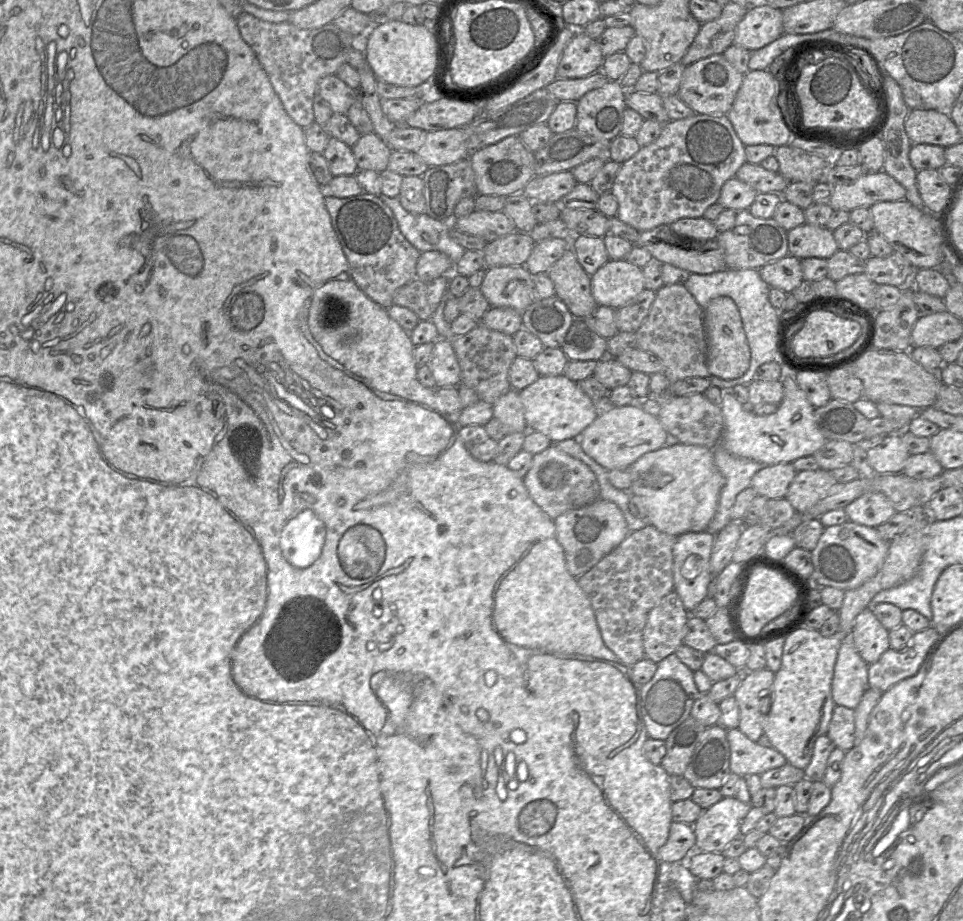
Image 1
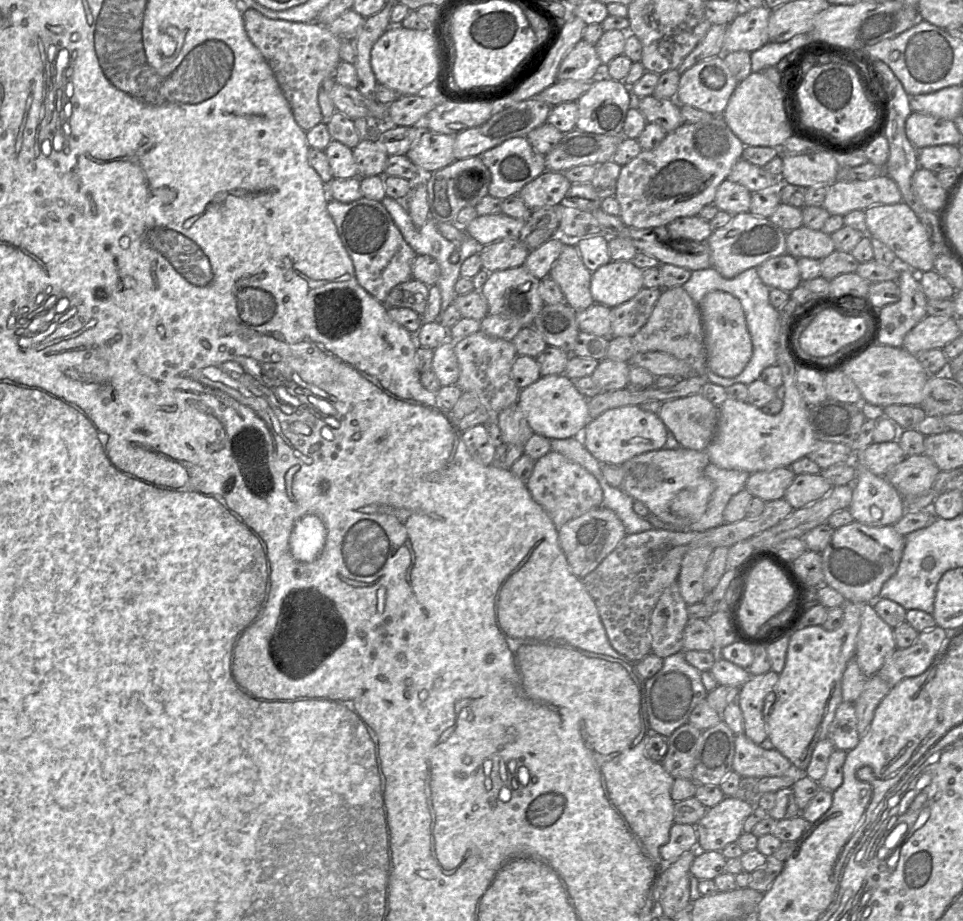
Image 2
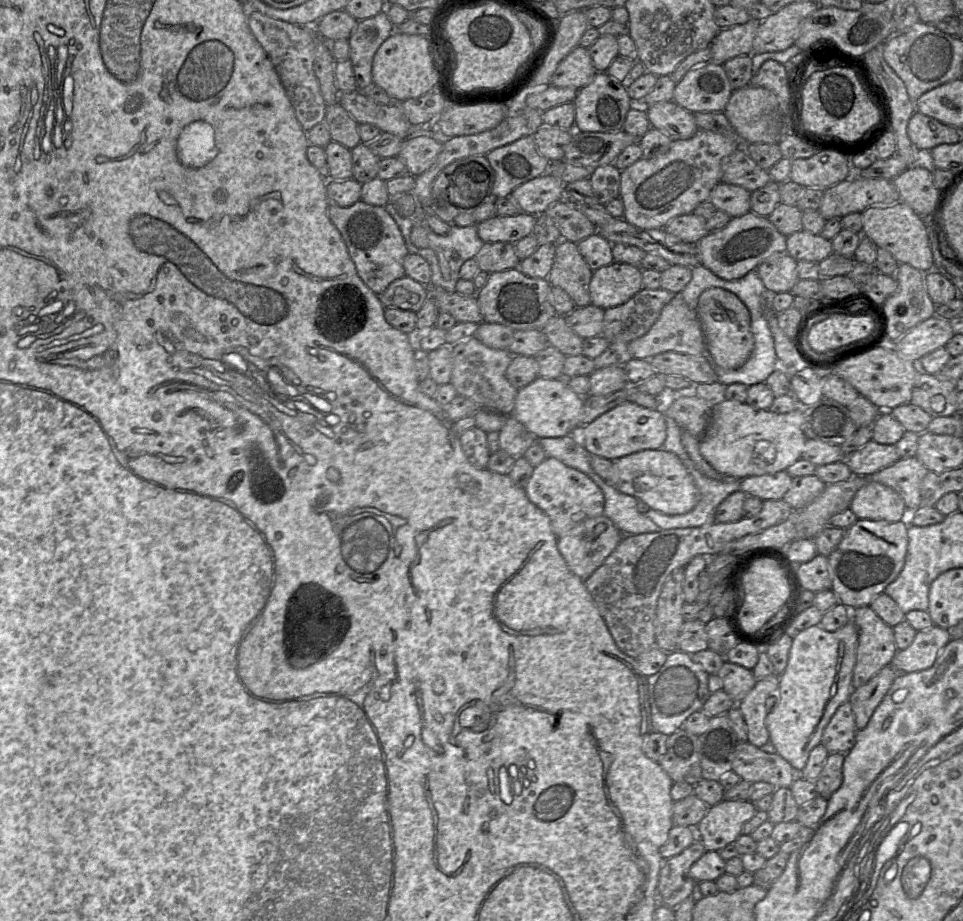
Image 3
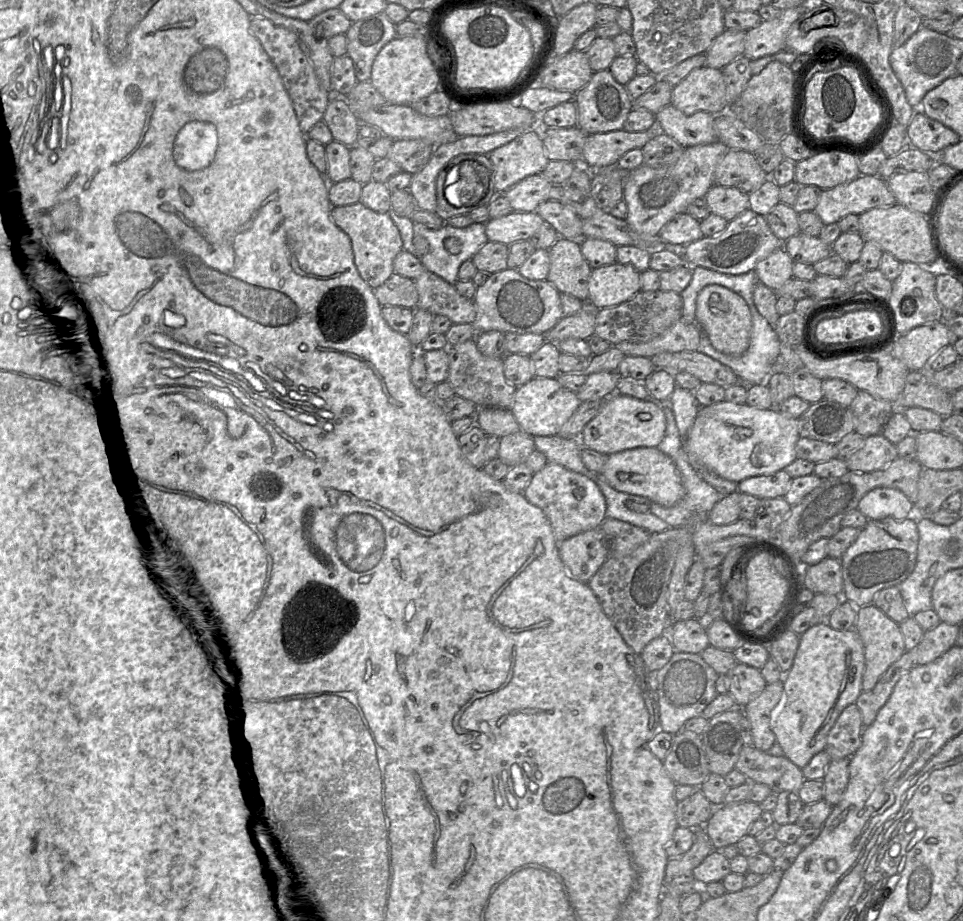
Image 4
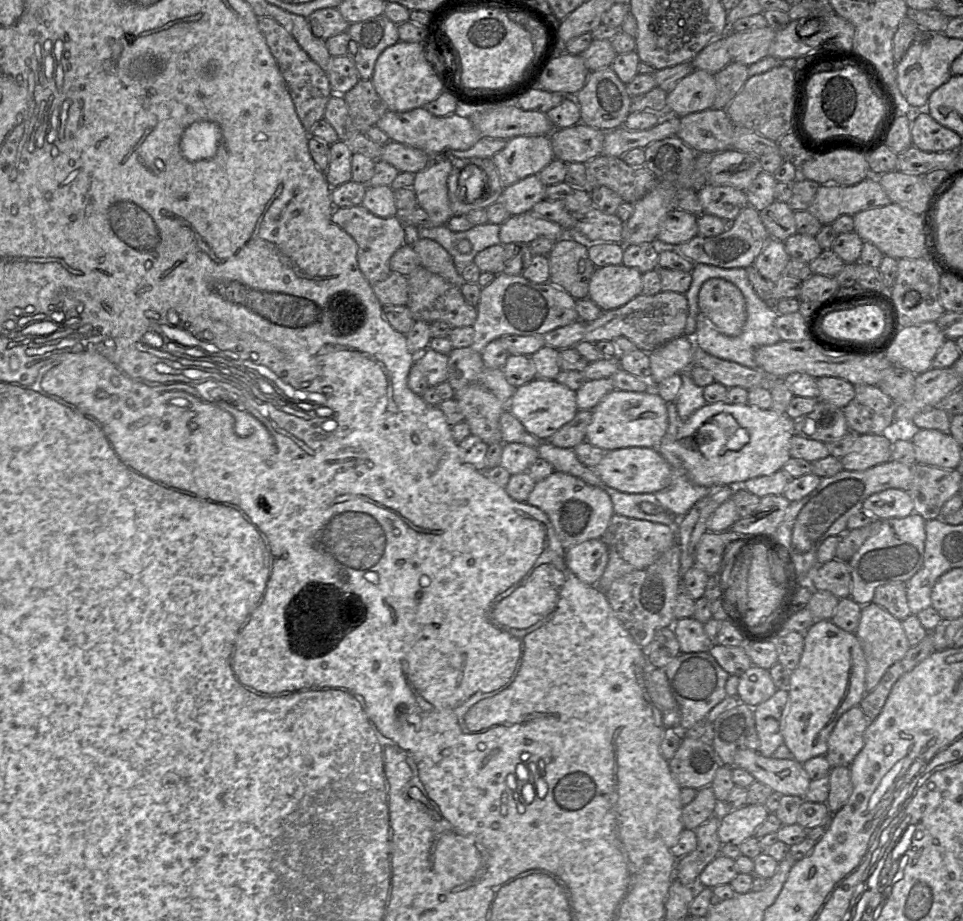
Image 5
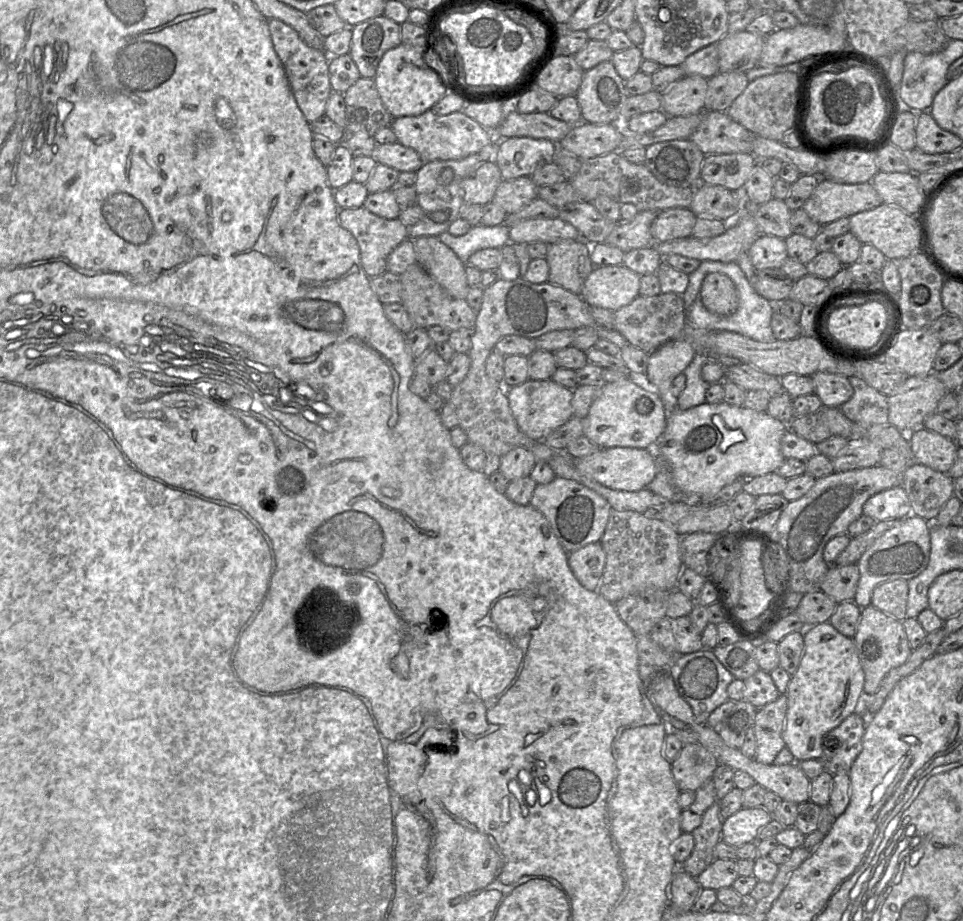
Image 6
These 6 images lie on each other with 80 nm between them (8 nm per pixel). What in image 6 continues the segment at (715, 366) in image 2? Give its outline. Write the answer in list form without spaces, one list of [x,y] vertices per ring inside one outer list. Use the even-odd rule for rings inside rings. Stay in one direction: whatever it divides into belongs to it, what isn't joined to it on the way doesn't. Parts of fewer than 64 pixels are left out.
[[[708,274],[699,291],[699,298],[712,314],[730,316],[739,306],[739,294],[734,282],[725,274]]]

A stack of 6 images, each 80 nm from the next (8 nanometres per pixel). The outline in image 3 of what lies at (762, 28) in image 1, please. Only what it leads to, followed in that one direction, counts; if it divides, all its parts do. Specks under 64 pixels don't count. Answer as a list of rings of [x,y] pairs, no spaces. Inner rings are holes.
[[[750,19],[744,24],[720,29],[710,44],[712,62],[723,65],[737,56],[754,55],[753,40],[759,24],[759,21]]]

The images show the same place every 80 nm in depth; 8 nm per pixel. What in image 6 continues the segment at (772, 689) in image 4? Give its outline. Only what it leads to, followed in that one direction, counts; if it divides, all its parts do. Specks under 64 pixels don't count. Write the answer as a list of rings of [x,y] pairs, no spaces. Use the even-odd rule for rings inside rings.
[[[780,694],[775,701],[757,710],[753,725],[756,738],[756,761],[773,764],[777,754],[785,747],[782,732],[786,712],[786,694]]]

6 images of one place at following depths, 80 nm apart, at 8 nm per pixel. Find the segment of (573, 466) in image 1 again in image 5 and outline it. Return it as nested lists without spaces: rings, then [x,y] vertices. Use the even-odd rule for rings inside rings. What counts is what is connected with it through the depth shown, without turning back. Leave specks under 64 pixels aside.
[[[556,470],[544,480],[536,482],[527,502],[548,516],[565,549],[588,540],[601,539],[614,514],[611,498],[604,490]]]

